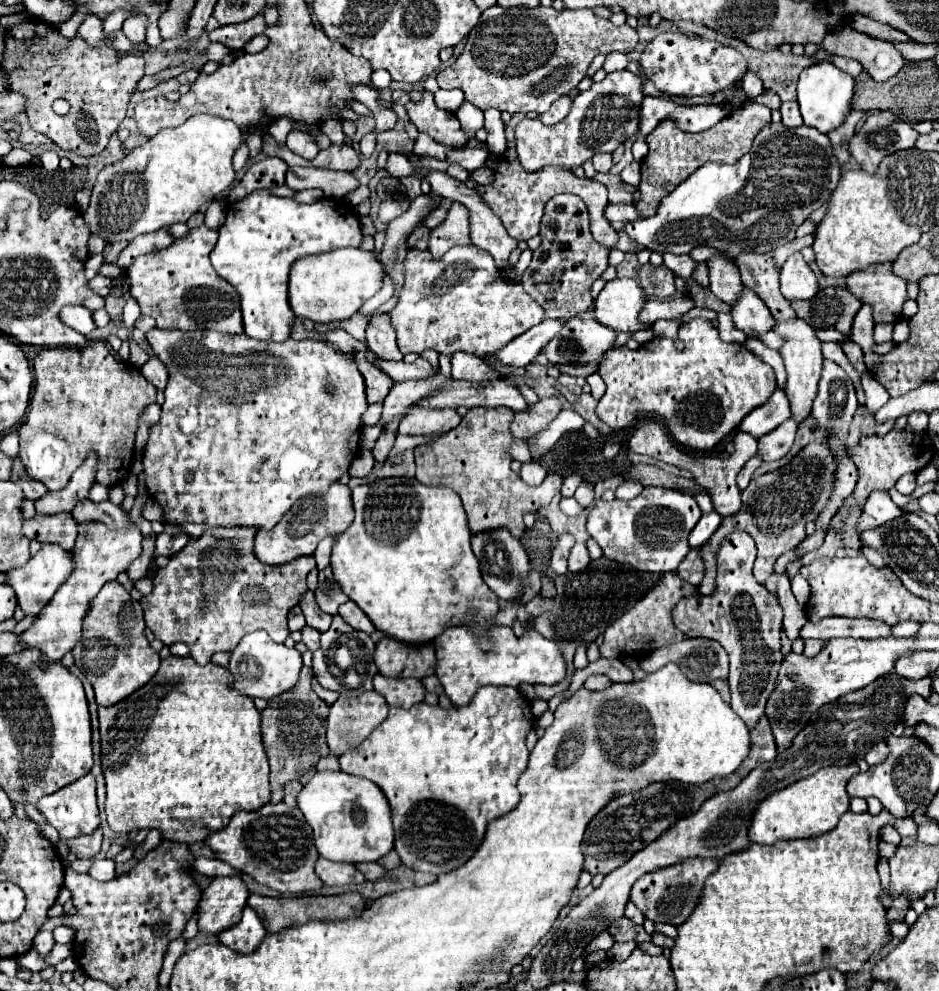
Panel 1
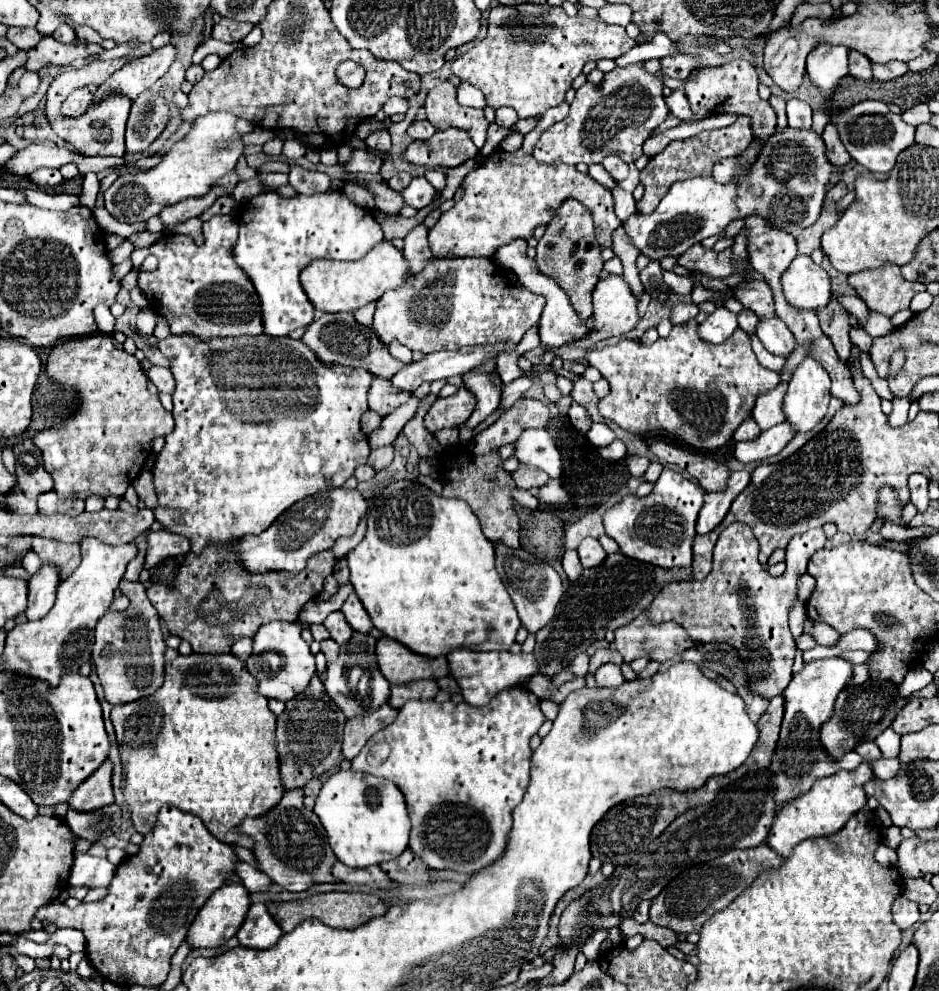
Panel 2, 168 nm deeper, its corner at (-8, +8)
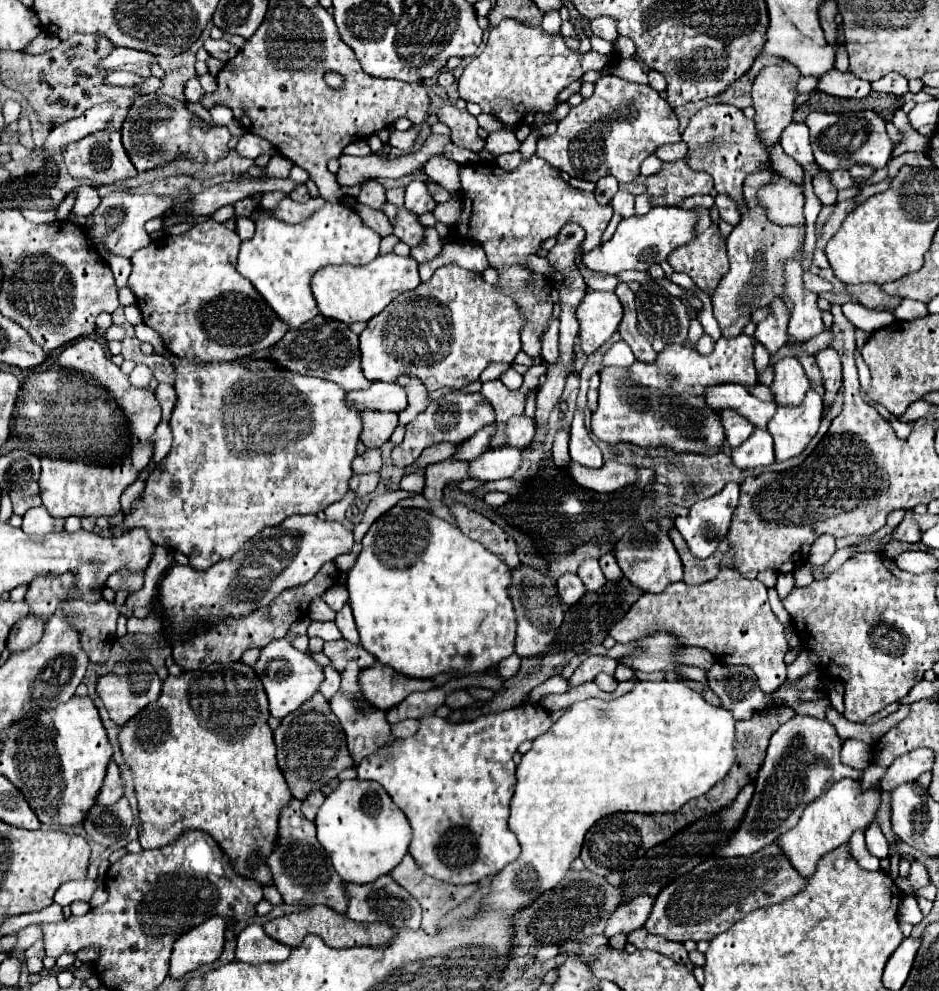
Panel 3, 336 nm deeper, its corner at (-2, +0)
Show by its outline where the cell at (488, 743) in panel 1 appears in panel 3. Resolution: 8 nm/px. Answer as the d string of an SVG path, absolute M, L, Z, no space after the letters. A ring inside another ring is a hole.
M525 702L525 708L515 706L511 710L479 716L471 722L455 724L433 714L421 716L417 720L419 730L413 736L397 738L385 748L379 748L361 760L357 766L357 778L379 782L393 798L393 802L403 810L413 830L409 854L425 874L449 884L471 884L501 872L521 852L515 834L507 826L509 800L513 796L517 768L513 754L521 742L535 740L547 732L551 726L549 712L537 704Z

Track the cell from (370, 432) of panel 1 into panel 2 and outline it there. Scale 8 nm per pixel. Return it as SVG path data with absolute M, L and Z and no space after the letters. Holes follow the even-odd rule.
M373 378L373 386L369 390L369 410L377 412L383 418L383 416L389 416L401 404L405 404L409 398L411 394L407 392L399 392L399 394L393 392L389 380Z

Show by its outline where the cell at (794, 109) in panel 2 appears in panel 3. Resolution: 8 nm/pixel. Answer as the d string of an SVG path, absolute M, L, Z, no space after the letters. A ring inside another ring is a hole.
M791 122L781 134L781 146L811 176L815 176L815 172L819 172L819 166L813 162L813 152L811 152L811 142L809 142L809 128L807 128L805 122Z

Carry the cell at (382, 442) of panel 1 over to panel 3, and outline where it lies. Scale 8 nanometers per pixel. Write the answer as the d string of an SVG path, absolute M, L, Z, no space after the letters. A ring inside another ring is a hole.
M369 472L369 474L355 474L349 482L351 490L357 492L357 496L365 496L369 492L373 492L379 484L379 474L377 472Z

